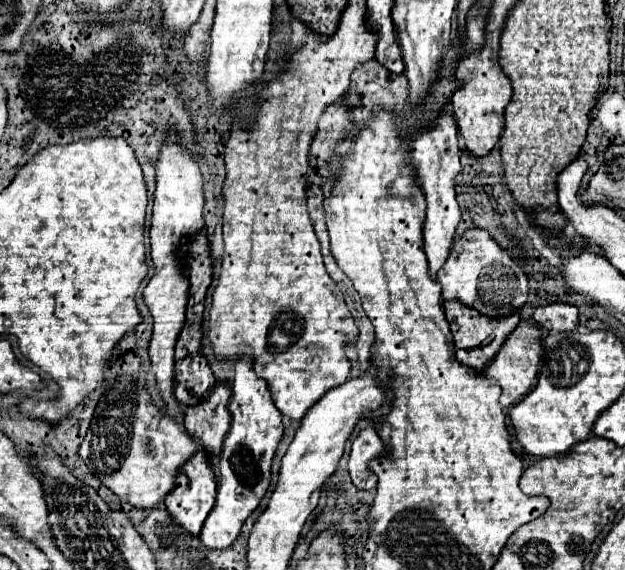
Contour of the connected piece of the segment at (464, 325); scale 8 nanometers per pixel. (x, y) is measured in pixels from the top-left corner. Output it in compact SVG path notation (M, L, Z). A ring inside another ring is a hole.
M444 303L444 311L446 311L446 319L450 323L450 331L454 335L458 363L466 365L478 373L484 373L484 369L492 363L492 359L502 349L508 335L520 323L520 315L510 315L508 319L484 319L484 315L476 315L476 311L464 311L464 307L460 307L460 303Z

